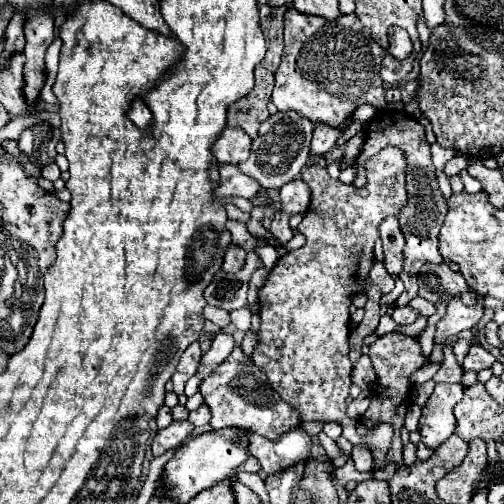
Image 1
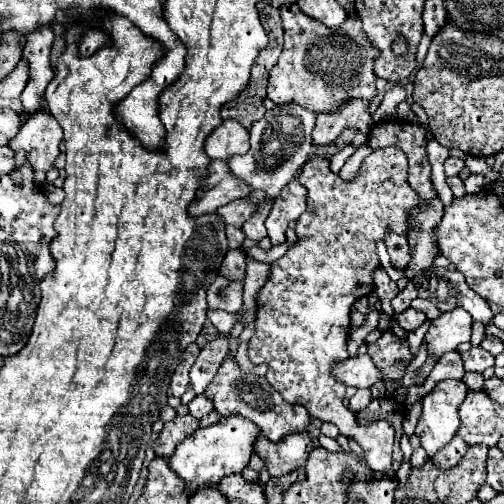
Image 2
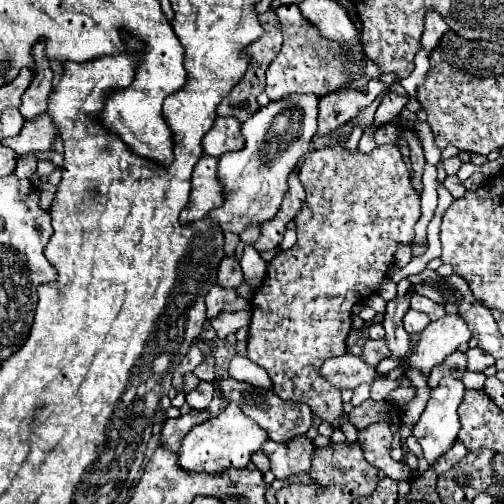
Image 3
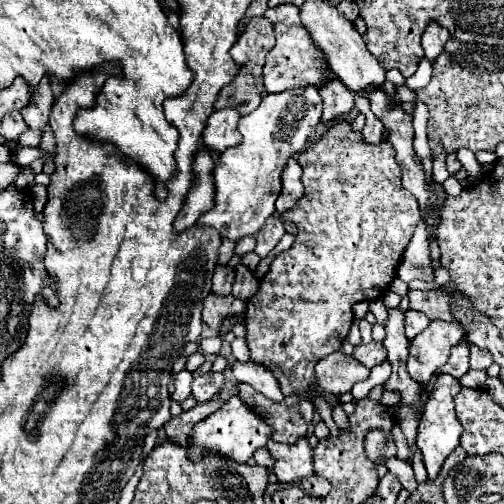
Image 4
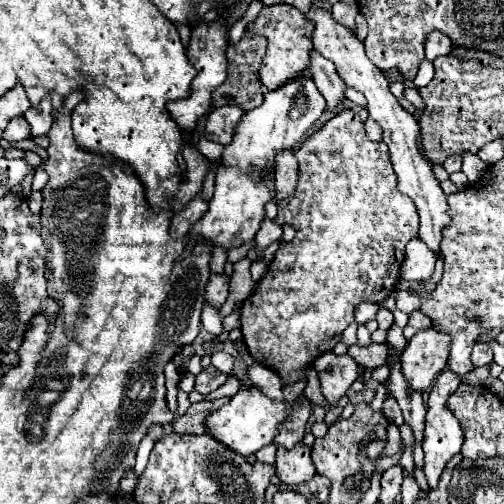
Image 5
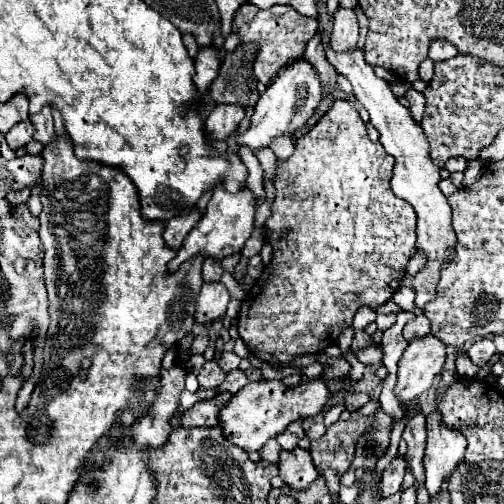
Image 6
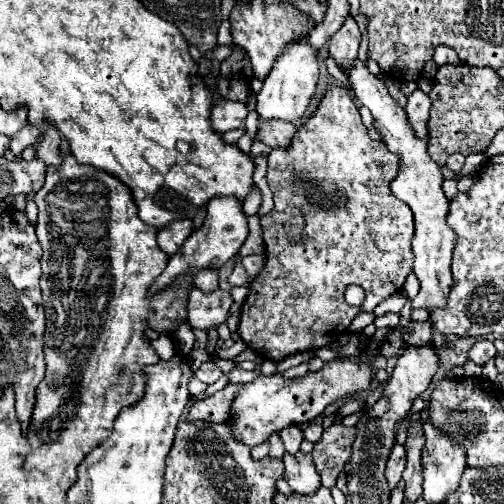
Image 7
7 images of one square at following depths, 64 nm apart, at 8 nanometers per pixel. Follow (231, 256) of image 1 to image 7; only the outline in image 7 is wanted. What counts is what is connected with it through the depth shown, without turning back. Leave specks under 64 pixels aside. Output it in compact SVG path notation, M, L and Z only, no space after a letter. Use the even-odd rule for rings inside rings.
M194 288L190 292L190 304L188 304L188 322L192 328L208 330L212 326L220 326L230 312L232 296L226 290L214 290L214 292L202 292Z

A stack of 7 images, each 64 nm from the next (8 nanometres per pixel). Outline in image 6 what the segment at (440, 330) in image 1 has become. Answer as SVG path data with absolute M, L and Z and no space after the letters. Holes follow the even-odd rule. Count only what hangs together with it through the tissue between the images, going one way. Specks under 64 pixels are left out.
M428 334L408 344L398 362L398 382L394 390L402 408L432 386L434 376L442 372L444 362L446 346L436 336Z

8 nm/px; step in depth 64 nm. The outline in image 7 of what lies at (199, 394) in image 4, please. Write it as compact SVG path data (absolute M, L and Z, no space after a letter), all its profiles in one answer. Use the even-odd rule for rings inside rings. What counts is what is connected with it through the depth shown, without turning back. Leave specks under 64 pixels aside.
M208 360L208 362L204 362L202 366L200 366L200 370L194 374L200 382L204 382L204 384L214 384L220 376L222 376L222 370L212 362L212 360Z

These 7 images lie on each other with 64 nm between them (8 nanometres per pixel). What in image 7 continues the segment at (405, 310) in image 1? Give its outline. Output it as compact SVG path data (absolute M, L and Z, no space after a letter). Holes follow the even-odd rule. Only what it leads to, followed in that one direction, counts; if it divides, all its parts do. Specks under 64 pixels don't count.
M408 322L404 326L404 340L408 346L424 346L432 342L432 326L430 322Z

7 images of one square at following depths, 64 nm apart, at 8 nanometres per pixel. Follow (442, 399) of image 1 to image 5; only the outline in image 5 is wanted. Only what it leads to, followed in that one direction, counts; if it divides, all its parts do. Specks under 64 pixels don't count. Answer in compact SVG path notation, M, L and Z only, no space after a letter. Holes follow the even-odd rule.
M450 370L440 372L440 376L436 378L436 382L432 384L430 396L428 396L428 412L426 412L426 422L424 422L424 440L422 440L422 450L424 450L424 472L428 478L428 486L436 488L438 486L438 478L446 466L446 462L460 452L462 442L464 442L464 432L458 424L458 420L454 418L454 414L448 410L448 396L452 392L456 392L456 388L460 386L460 376L456 376Z

